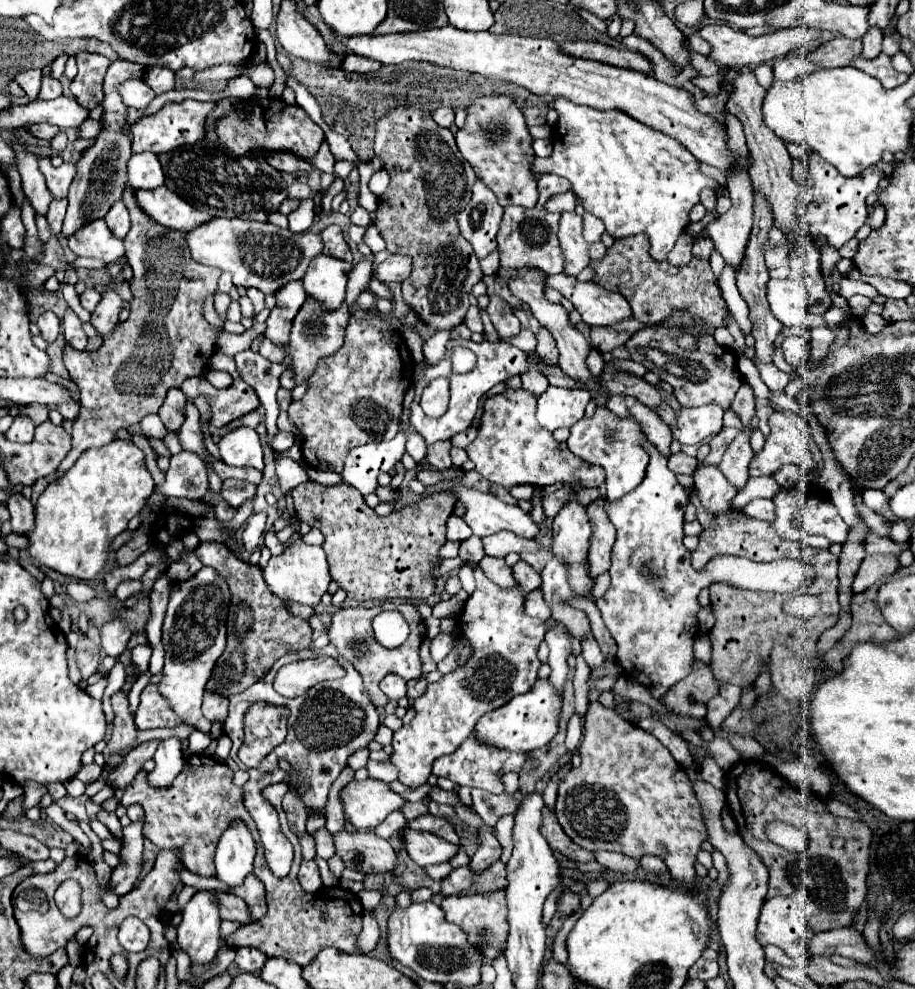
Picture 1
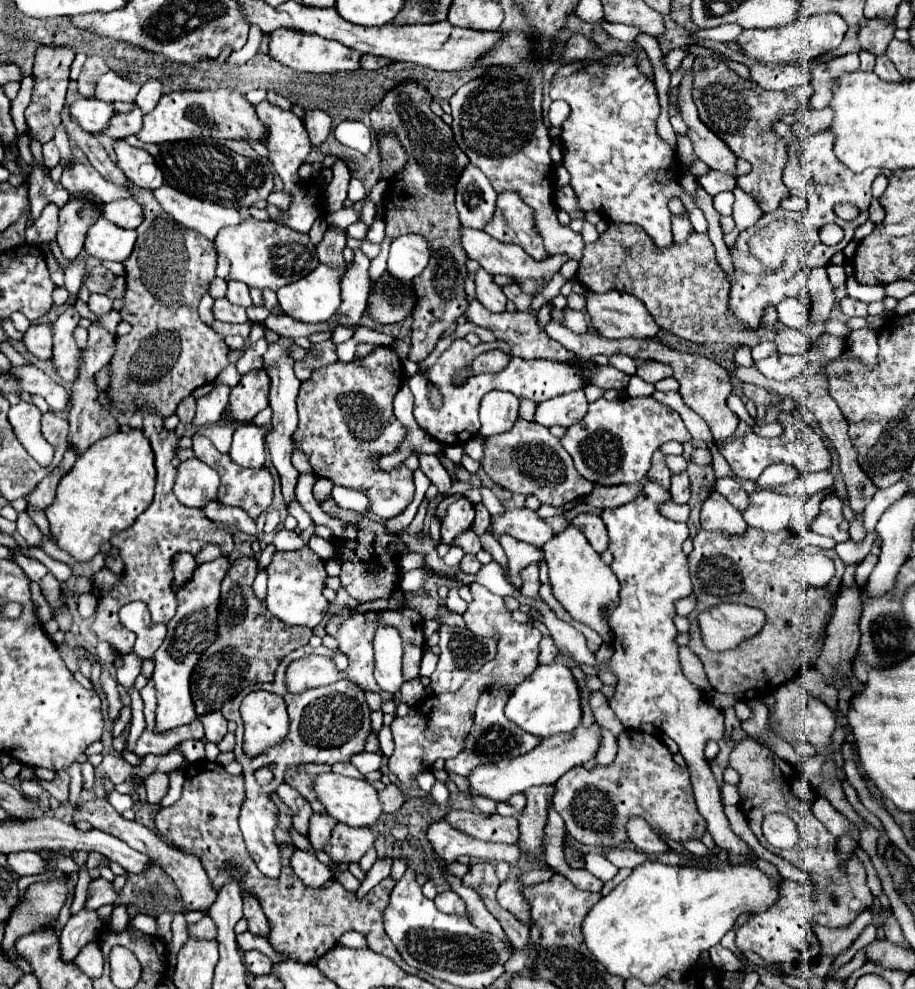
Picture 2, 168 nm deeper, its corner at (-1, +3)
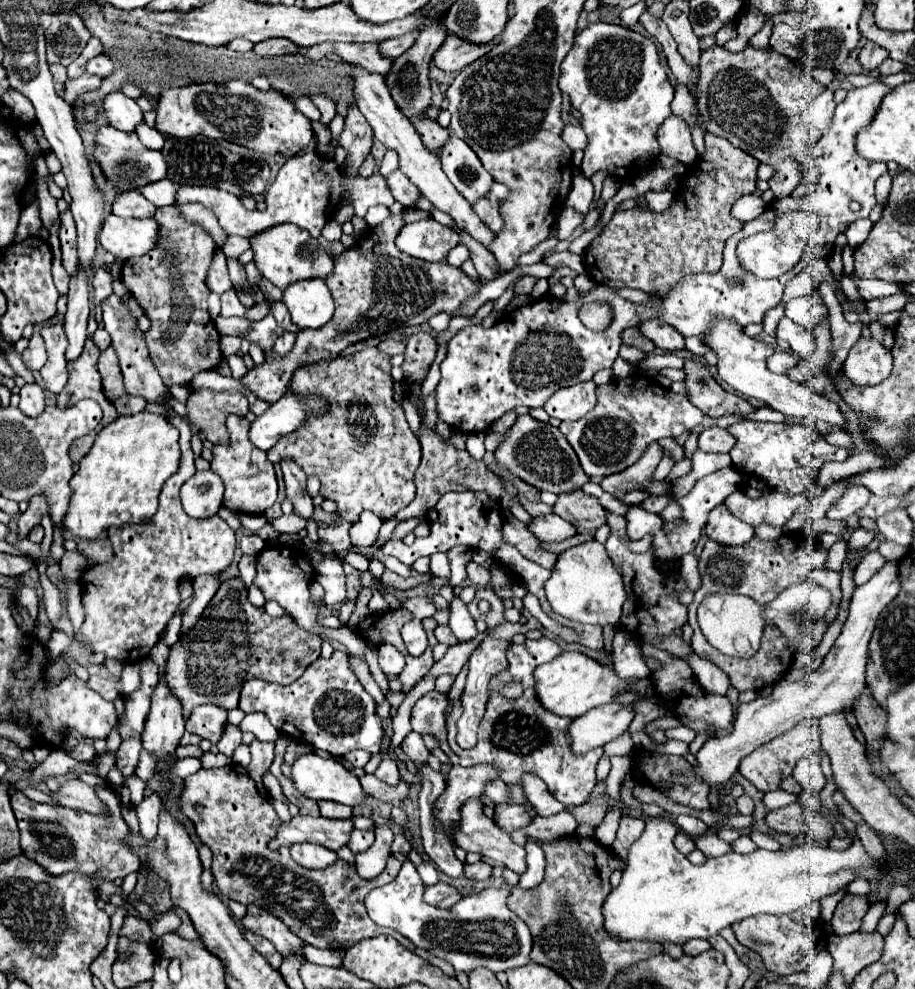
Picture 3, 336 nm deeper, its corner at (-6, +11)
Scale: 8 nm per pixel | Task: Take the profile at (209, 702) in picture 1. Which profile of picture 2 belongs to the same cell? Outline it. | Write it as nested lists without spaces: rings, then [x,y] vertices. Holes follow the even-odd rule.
[[[211,712],[207,716],[201,716],[201,722],[205,724],[205,738],[213,744],[219,744],[227,734],[227,720],[221,712]]]

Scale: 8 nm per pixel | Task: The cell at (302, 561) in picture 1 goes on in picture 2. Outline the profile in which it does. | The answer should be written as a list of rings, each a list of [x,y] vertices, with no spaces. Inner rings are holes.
[[[309,546],[297,552],[275,552],[267,568],[267,576],[269,576],[269,584],[267,584],[265,604],[269,612],[275,614],[285,624],[307,626],[313,630],[329,612],[329,602],[321,594],[327,578],[325,564],[315,552],[311,552]]]

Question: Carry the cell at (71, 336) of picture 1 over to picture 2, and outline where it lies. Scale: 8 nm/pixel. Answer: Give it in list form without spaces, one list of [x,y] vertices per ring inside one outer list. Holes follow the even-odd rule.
[[[67,306],[67,310],[51,326],[55,372],[65,382],[73,382],[77,378],[77,366],[81,360],[81,350],[73,340],[73,330],[77,324],[79,324],[77,310],[73,306]]]

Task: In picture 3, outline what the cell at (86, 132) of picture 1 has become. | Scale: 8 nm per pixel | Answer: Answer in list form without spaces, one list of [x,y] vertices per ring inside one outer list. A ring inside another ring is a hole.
[[[146,122],[138,124],[138,128],[135,129],[135,132],[140,138],[140,141],[145,146],[148,146],[148,148],[152,148],[152,150],[160,150],[160,148],[164,146],[164,136],[162,136],[158,130],[150,128]]]

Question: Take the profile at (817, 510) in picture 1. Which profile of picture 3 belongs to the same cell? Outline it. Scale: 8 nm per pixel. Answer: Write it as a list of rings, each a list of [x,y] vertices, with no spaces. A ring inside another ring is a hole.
[[[850,486],[845,493],[830,506],[826,517],[831,520],[843,520],[852,514],[856,514],[864,502],[866,502],[866,492],[868,488],[864,486]]]

